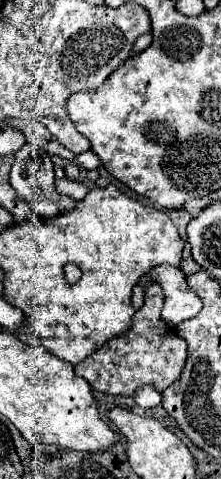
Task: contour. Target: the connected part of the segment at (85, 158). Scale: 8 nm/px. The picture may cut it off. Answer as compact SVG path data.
M83 151L81 155L77 155L77 161L79 161L79 165L85 167L85 169L97 169L97 167L101 165L99 157L97 157L93 151Z

